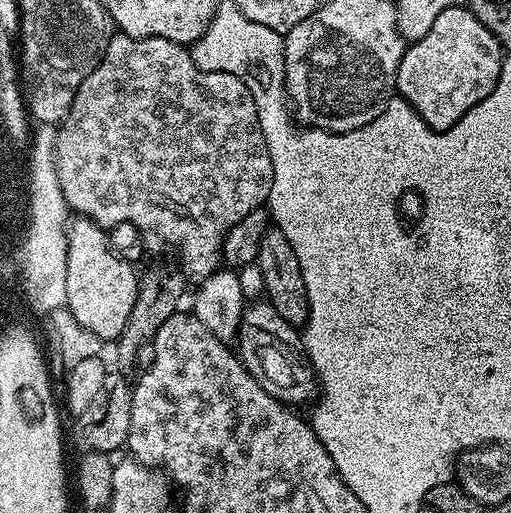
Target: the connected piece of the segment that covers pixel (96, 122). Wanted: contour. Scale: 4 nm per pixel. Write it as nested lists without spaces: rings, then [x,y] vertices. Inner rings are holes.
[[[121,32],[115,33],[94,71],[80,84],[70,105],[70,111],[57,127],[58,135],[53,135],[54,167],[60,192],[64,194],[67,206],[75,215],[90,218],[98,228],[113,228],[125,222],[134,225],[139,232],[142,246],[146,245],[154,254],[160,253],[161,250],[175,250],[178,253],[178,262],[182,265],[181,273],[187,279],[190,277],[194,278],[193,280],[201,280],[219,269],[222,262],[222,245],[232,224],[244,220],[248,212],[267,205],[272,188],[272,160],[258,119],[254,90],[246,87],[247,79],[223,70],[204,72],[204,68],[196,68],[194,58],[189,52],[183,53],[182,66],[178,66],[178,53],[180,47],[172,40],[133,38]]]

